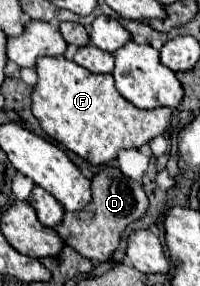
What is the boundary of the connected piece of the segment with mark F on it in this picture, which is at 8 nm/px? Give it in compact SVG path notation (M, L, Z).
M40 57L36 63L38 83L32 91L32 113L42 129L60 145L74 151L90 165L104 165L122 149L138 149L150 139L164 135L172 121L170 109L144 111L126 101L114 89L112 75L94 75L64 57Z

